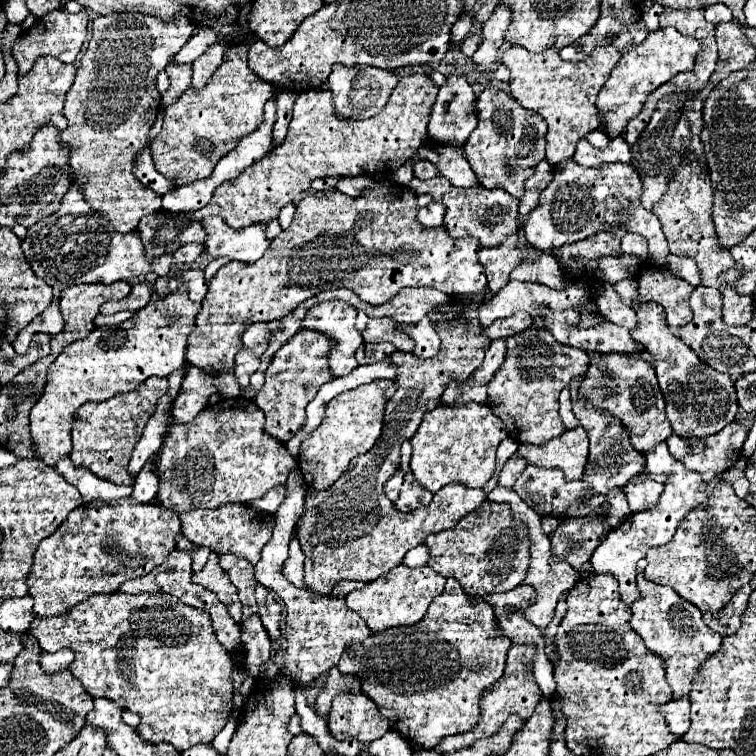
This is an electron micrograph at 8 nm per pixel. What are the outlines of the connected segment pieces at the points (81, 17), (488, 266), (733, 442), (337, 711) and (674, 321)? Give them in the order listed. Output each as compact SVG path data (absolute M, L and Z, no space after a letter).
M58 9L58 11L52 11L52 13L44 15L42 19L38 19L36 25L30 27L30 31L22 31L22 37L18 37L18 41L14 43L12 55L14 55L22 75L26 71L30 71L30 67L34 65L34 61L40 55L56 57L62 63L74 63L86 37L88 37L88 13L86 13L86 9L82 9L80 13L66 13L64 9Z
M510 235L498 247L488 247L478 251L480 263L488 275L488 287L492 293L498 293L510 281L510 271L522 261L522 253L518 251L518 237Z
M734 421L734 423L726 425L720 433L706 437L704 439L706 449L698 455L690 453L688 445L682 437L678 437L678 441L672 441L672 437L670 437L668 449L678 461L682 461L686 465L686 469L708 473L710 477L704 477L704 479L710 481L714 475L718 475L734 465L734 461L740 457L746 435L748 435L748 429L744 425L740 425L738 421Z
M342 691L334 697L328 729L336 739L356 737L362 743L370 743L390 729L390 721L380 715L374 701L362 691Z
M658 267L654 273L644 271L638 277L638 291L640 301L656 301L666 309L666 321L670 327L682 327L690 323L692 311L688 299L694 287L684 279Z

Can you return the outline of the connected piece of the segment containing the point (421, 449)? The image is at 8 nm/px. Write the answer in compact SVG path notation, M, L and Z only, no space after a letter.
M438 403L426 419L422 419L418 431L410 439L412 443L412 473L422 487L436 493L448 483L460 483L466 487L484 487L496 469L496 449L508 435L504 423L482 403L444 405Z

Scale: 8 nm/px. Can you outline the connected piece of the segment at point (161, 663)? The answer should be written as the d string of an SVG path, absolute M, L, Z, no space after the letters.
M108 593L92 595L72 607L62 617L34 619L28 629L40 643L44 651L58 651L62 647L72 647L76 653L70 671L78 677L84 689L92 697L106 697L118 703L122 709L130 709L140 715L138 735L148 743L172 743L176 751L186 751L188 747L200 743L212 743L212 739L222 731L226 719L232 711L232 681L230 671L234 663L228 651L218 643L210 615L198 611L174 595L168 593Z

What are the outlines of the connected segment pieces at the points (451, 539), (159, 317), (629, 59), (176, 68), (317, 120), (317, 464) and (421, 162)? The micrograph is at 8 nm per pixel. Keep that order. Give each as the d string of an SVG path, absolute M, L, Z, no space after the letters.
M484 501L456 527L430 535L426 545L430 549L428 565L436 573L444 577L456 577L468 595L482 597L510 591L524 581L530 565L532 539L526 531L526 523L512 517L508 503Z
M178 287L168 297L150 301L132 319L120 325L96 327L86 339L68 345L48 367L44 395L30 409L30 433L38 459L56 465L60 457L70 455L72 417L86 401L106 401L116 393L136 389L148 377L168 377L172 371L180 369L198 311L200 303L190 301L186 289Z
M666 27L666 29L650 31L648 37L636 49L630 49L630 51L622 53L622 59L612 69L610 79L606 81L606 85L598 93L598 101L596 101L598 113L604 119L606 135L610 139L618 137L624 131L626 123L634 115L638 115L638 111L642 109L646 97L656 87L660 87L662 83L666 83L668 79L672 79L676 73L688 71L690 67L694 67L700 47L702 47L700 39L682 35L674 27Z
M170 63L166 67L166 73L170 77L170 87L166 93L162 93L162 107L168 107L172 101L176 101L186 89L190 89L190 79L192 79L192 69L190 65L176 65Z
M412 73L406 75L398 81L398 85L394 87L388 103L382 107L382 111L370 119L338 119L336 111L334 111L334 101L332 101L332 93L330 91L304 91L298 95L296 103L294 103L294 117L290 121L288 127L288 135L282 141L282 145L272 147L258 163L252 163L248 169L244 169L240 173L238 179L222 183L216 187L210 203L198 211L188 211L188 213L166 213L166 223L158 225L154 231L154 245L166 245L178 239L182 227L186 223L192 221L204 221L210 215L218 215L222 217L232 229L242 229L254 223L270 223L272 219L278 217L280 209L286 203L292 203L296 197L300 197L302 193L306 193L310 189L310 183L318 177L356 177L356 175L386 175L396 171L398 167L402 167L422 145L422 139L426 137L426 127L430 121L430 111L432 105L436 101L438 95L438 87L436 83L430 79L428 73Z
M374 381L362 387L344 391L336 395L326 405L326 415L320 427L302 441L298 453L298 467L304 475L308 491L322 491L322 487L330 487L346 469L352 457L366 453L382 433L382 417L384 417L384 403L394 395L394 383Z
M418 159L418 161L414 163L414 175L416 175L418 179L430 179L430 177L436 177L436 175L440 175L440 173L438 173L438 169L436 169L428 159Z

